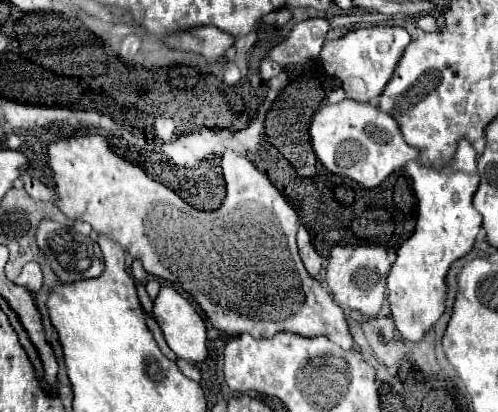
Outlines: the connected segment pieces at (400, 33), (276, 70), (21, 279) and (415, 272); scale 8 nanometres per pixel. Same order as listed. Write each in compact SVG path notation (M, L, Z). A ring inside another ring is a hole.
M370 26L350 30L346 36L324 44L320 52L320 62L324 70L342 82L348 98L356 102L370 102L378 98L378 92L390 80L404 46L410 42L410 34L402 26Z
M266 58L266 60L262 60L260 76L262 76L262 80L264 80L264 82L268 82L270 78L278 76L278 74L280 74L280 70L282 70L282 66L276 66L276 62L270 62L270 60Z
M28 262L24 268L22 268L22 274L16 278L16 284L28 288L30 292L38 292L42 288L42 268L36 264L36 262Z
M466 140L458 142L454 160L446 170L430 170L412 160L404 166L404 172L418 200L418 216L414 234L398 248L398 258L388 274L388 304L400 334L416 342L444 312L444 278L450 264L472 250L480 232L482 216L472 206L480 176L476 170L476 152Z

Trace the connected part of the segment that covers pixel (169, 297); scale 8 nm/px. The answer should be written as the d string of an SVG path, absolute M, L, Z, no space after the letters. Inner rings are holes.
M162 286L158 296L152 302L152 314L158 322L158 326L162 328L162 334L170 346L170 350L182 358L182 360L190 360L190 362L202 362L206 358L206 324L202 320L202 316L198 314L198 310L194 310L194 306L180 296L172 286Z

